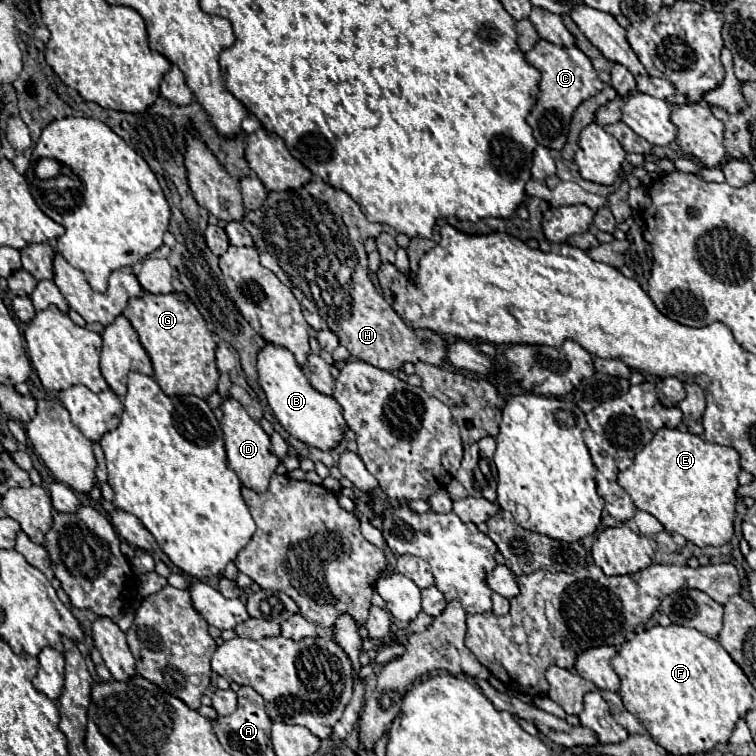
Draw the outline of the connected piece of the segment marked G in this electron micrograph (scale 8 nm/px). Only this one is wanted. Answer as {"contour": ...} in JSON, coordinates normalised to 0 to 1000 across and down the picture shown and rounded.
{"contour":[[[190,385],[188,393],[175,393],[164,409],[164,419],[180,435],[188,459],[204,483],[204,501],[220,522],[259,522],[275,528],[286,517],[288,488],[283,478],[286,454],[275,438],[272,422],[246,388],[204,390]]]}

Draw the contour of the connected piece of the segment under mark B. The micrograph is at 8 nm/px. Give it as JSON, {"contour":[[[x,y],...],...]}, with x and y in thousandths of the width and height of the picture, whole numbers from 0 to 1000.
{"contour":[[[354,454],[341,470],[341,499],[344,499],[344,509],[352,520],[352,528],[360,538],[365,554],[386,578],[392,578],[392,581],[402,583],[405,589],[418,591],[423,597],[442,594],[452,583],[460,562],[455,557],[447,530],[442,525],[421,520],[407,507],[405,496],[399,493],[389,470],[381,462]]]}

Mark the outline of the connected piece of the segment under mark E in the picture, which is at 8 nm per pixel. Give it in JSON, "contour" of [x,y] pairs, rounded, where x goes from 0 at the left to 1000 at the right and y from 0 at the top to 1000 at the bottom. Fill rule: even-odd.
{"contour":[[[873,567],[865,581],[839,604],[839,612],[817,628],[817,642],[831,649],[839,668],[862,679],[884,705],[899,705],[923,724],[958,721],[966,716],[971,700],[971,671],[979,626],[979,602],[968,591],[937,586],[923,575],[899,567]]]}

